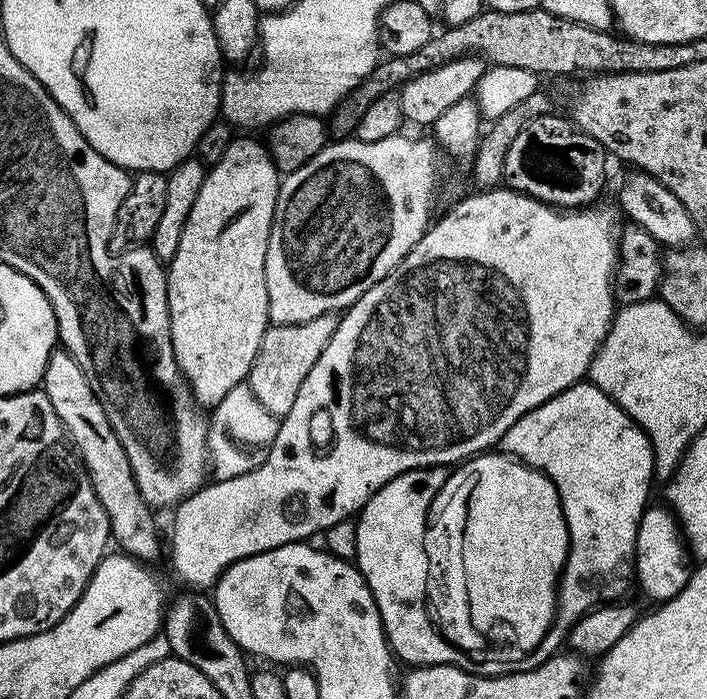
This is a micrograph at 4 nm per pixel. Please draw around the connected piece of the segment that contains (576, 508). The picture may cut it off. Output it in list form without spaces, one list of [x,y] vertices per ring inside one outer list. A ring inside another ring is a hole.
[[[581,382],[522,414],[506,430],[499,447],[549,476],[562,502],[568,527],[568,561],[560,573],[556,619],[539,646],[541,653],[556,654],[575,623],[597,603],[592,583],[603,576],[624,576],[633,571],[639,522],[650,504],[648,491],[654,485],[652,444],[597,384]]]

